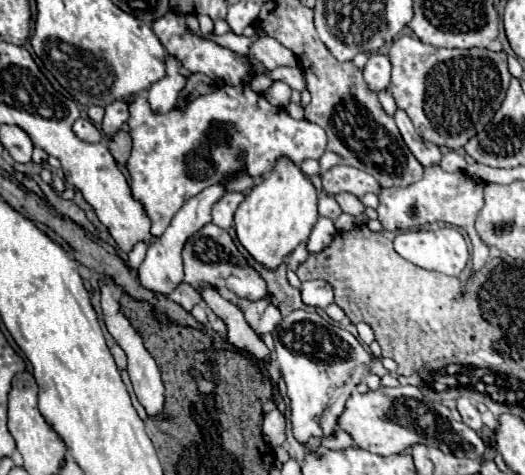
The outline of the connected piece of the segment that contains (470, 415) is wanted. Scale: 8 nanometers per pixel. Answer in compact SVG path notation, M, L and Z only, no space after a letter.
M457 398L457 410L459 410L459 414L461 414L461 418L463 418L463 422L465 422L467 426L471 426L475 432L481 430L481 426L483 426L481 414L479 414L479 410L469 402L469 398Z

